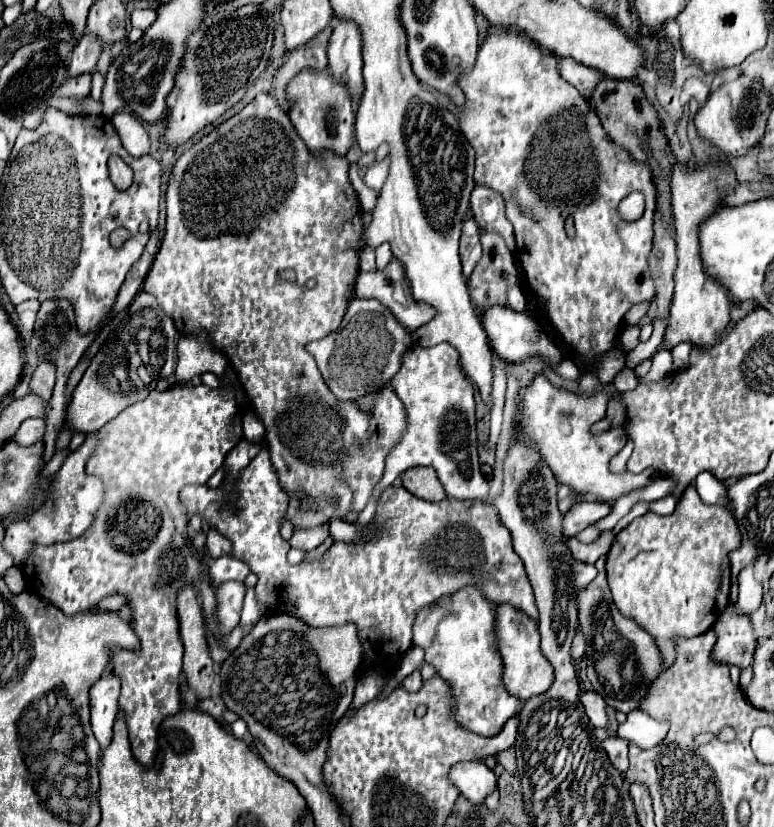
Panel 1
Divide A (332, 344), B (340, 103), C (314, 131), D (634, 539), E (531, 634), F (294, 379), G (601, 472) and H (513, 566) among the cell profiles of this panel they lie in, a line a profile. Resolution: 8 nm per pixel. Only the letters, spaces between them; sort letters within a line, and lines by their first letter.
A
B C
D
E
F
G
H

